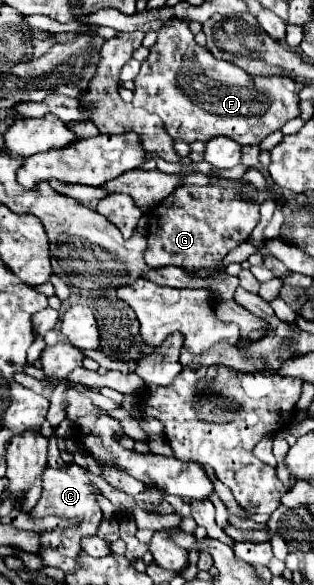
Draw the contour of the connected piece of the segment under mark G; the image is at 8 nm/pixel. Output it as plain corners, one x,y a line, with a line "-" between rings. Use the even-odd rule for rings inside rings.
184,185
152,211
144,261
152,269
168,265
178,265
186,271
212,267
220,263
230,249
244,243
258,221
260,207
254,203
254,199
244,197
240,189
220,185

